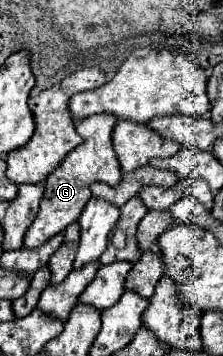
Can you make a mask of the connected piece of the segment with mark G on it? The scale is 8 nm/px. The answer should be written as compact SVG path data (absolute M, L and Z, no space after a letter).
M93 115L91 119L83 119L77 123L77 133L81 135L83 143L75 147L63 163L45 179L45 193L41 199L41 209L33 221L33 225L27 229L23 245L27 249L41 247L47 239L63 233L71 223L75 223L85 207L85 203L91 199L89 185L91 183L107 183L111 187L117 187L121 181L121 169L119 161L115 157L115 151L111 147L111 133L117 123L115 115Z

